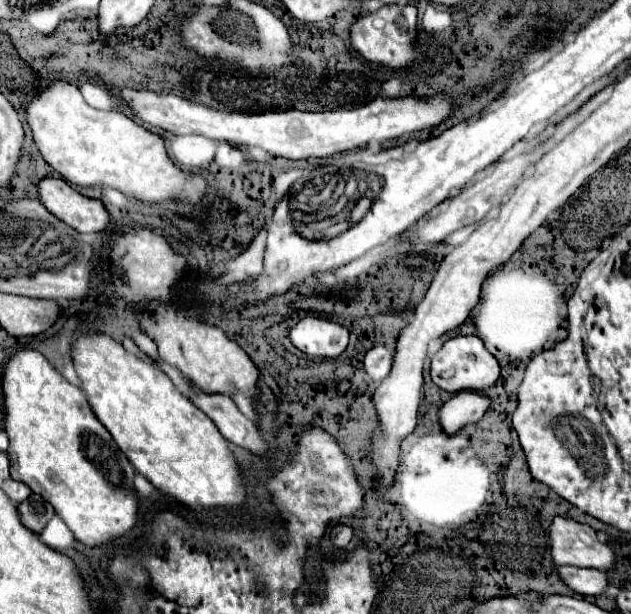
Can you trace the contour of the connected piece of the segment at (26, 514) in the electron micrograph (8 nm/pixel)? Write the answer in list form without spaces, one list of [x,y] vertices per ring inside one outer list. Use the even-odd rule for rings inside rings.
[[[29,496],[27,500],[23,500],[19,506],[17,506],[17,512],[19,512],[19,518],[21,518],[21,524],[25,524],[29,530],[37,532],[37,530],[43,530],[45,528],[45,520],[47,520],[47,510],[45,510],[45,500],[41,500],[39,496]]]

